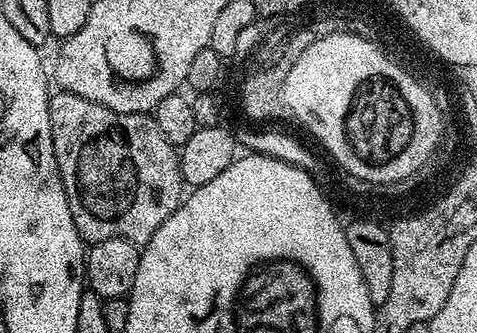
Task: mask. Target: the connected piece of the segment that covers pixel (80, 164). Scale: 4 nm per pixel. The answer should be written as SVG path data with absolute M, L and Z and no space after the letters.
M60 90L54 91L49 98L49 117L51 118L51 138L53 139L53 149L55 158L59 166L59 174L63 182L63 190L67 194L67 202L71 206L71 218L75 218L75 226L79 230L81 239L90 245L98 244L107 238L123 238L138 246L144 246L163 226L163 222L171 213L180 206L183 199L183 181L181 179L181 158L178 149L163 134L159 134L159 126L153 121L152 115L143 112L116 112L110 108L104 108L101 104L91 102L87 98L79 98L79 94L71 94Z

